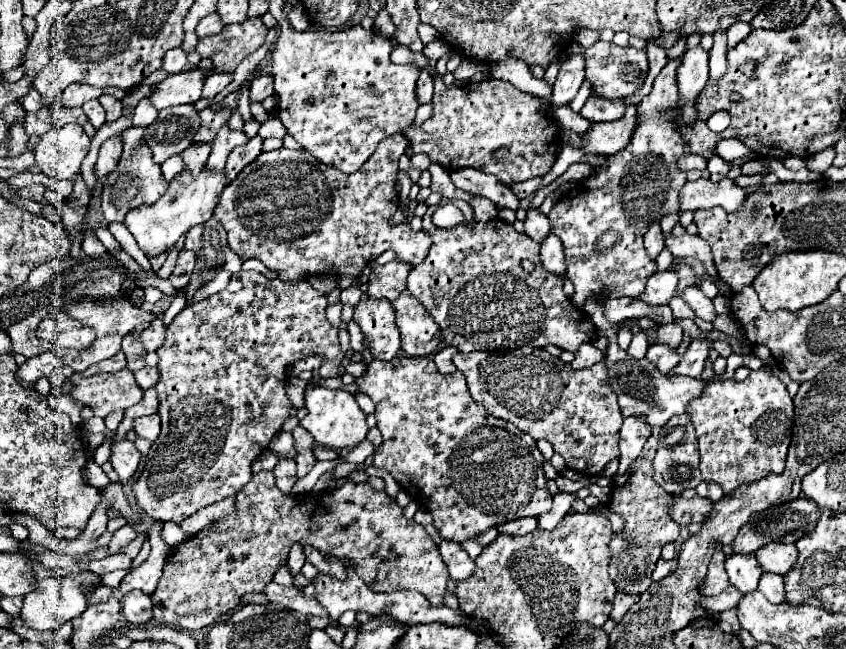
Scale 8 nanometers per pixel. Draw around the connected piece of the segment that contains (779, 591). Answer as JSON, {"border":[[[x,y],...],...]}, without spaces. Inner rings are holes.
{"border":[[[763,573],[757,589],[759,589],[771,603],[781,603],[781,601],[783,601],[783,577],[781,577],[781,575]]]}

